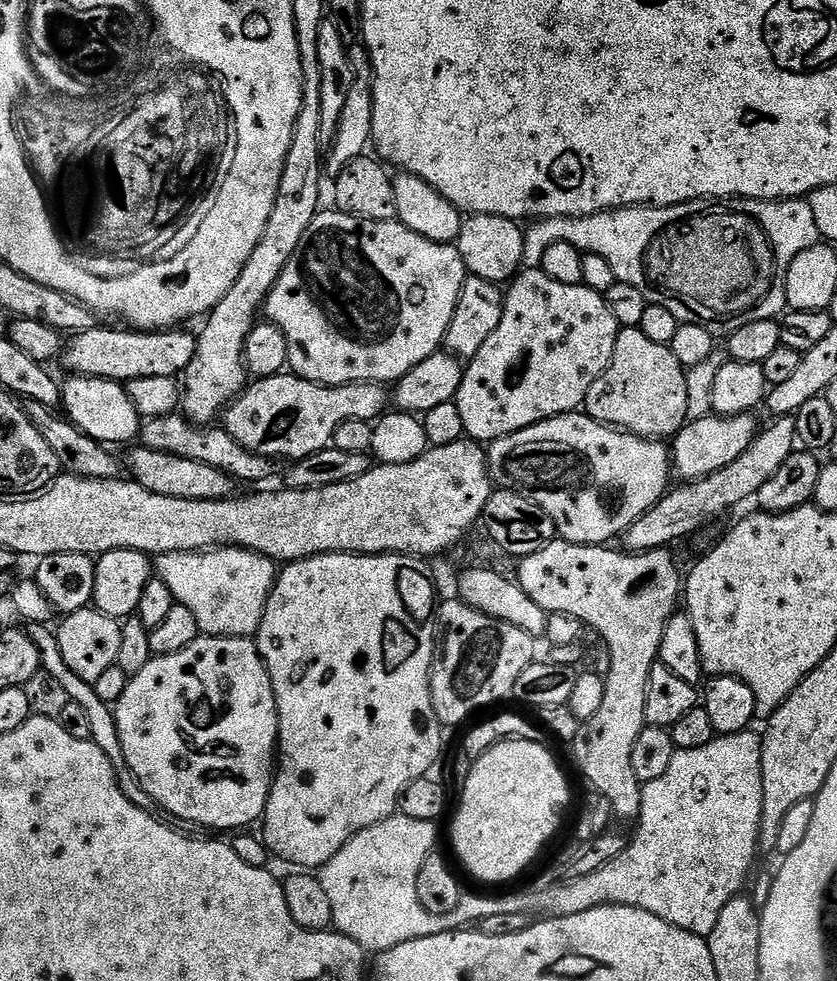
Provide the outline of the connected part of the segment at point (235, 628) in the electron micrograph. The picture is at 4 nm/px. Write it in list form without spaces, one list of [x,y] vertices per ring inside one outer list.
[[[218,547],[203,552],[171,552],[155,557],[155,575],[174,594],[177,604],[191,610],[206,636],[255,637],[266,602],[276,584],[277,561],[249,548]]]

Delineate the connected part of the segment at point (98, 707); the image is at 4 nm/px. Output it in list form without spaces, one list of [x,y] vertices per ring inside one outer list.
[[[29,624],[26,628],[30,634],[30,638],[32,638],[34,644],[38,646],[41,669],[50,674],[52,678],[57,679],[62,687],[65,688],[69,701],[81,706],[82,710],[89,716],[91,740],[94,741],[100,750],[102,750],[106,758],[109,758],[111,766],[114,767],[115,777],[118,778],[118,784],[120,785],[123,794],[126,795],[126,798],[130,799],[130,802],[133,802],[139,809],[146,810],[151,816],[155,816],[157,819],[165,819],[167,817],[165,809],[155,802],[150,794],[147,794],[142,790],[141,784],[138,782],[136,776],[130,770],[129,764],[125,760],[121,739],[118,738],[115,711],[111,708],[111,705],[102,702],[101,698],[98,697],[98,694],[94,693],[92,684],[80,678],[78,674],[70,670],[69,666],[66,665],[66,660],[62,658],[61,648],[58,646],[56,632],[53,629],[50,629],[51,627],[45,624]]]

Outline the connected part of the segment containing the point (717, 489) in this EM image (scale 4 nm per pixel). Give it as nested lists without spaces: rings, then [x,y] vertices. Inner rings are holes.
[[[780,418],[768,429],[761,431],[753,440],[750,447],[743,452],[730,466],[718,470],[701,480],[689,480],[681,483],[681,488],[673,487],[665,492],[664,497],[655,504],[642,518],[638,518],[623,533],[622,540],[625,540],[629,552],[649,552],[655,548],[668,548],[675,540],[684,540],[691,532],[699,530],[703,524],[711,522],[715,516],[723,514],[727,508],[740,504],[743,500],[751,501],[762,486],[770,478],[774,478],[778,466],[790,458],[790,454],[797,447],[796,422],[792,418]]]

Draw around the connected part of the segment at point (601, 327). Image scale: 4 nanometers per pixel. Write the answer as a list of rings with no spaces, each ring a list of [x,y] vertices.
[[[539,270],[521,271],[507,285],[504,309],[502,310],[502,322],[498,322],[498,330],[494,330],[494,334],[490,334],[490,338],[486,338],[482,350],[478,350],[478,354],[467,361],[464,369],[462,386],[458,390],[454,403],[458,406],[459,412],[462,413],[462,426],[465,433],[477,442],[491,442],[497,440],[500,436],[508,436],[512,432],[529,428],[543,420],[577,411],[583,405],[586,394],[590,394],[590,386],[594,386],[597,378],[608,369],[608,364],[614,354],[614,342],[618,338],[620,330],[620,323],[614,318],[610,306],[604,301],[601,293],[588,288],[584,283],[567,284],[566,282],[554,282],[554,278],[550,278]]]

